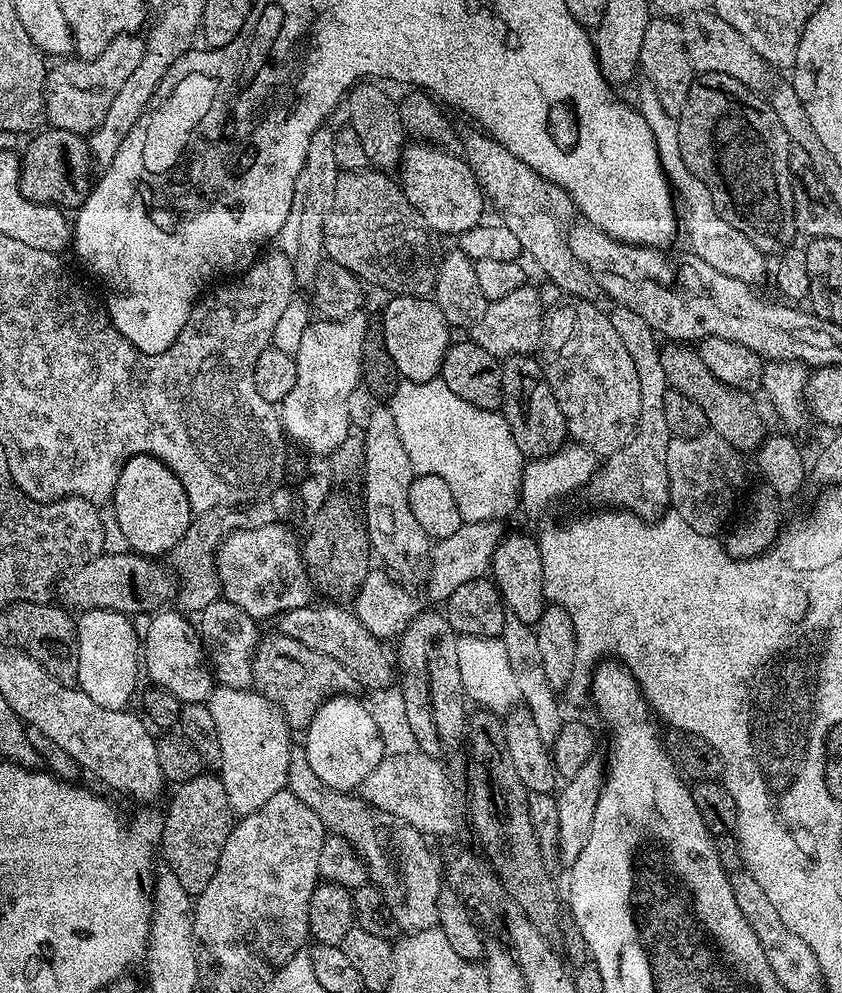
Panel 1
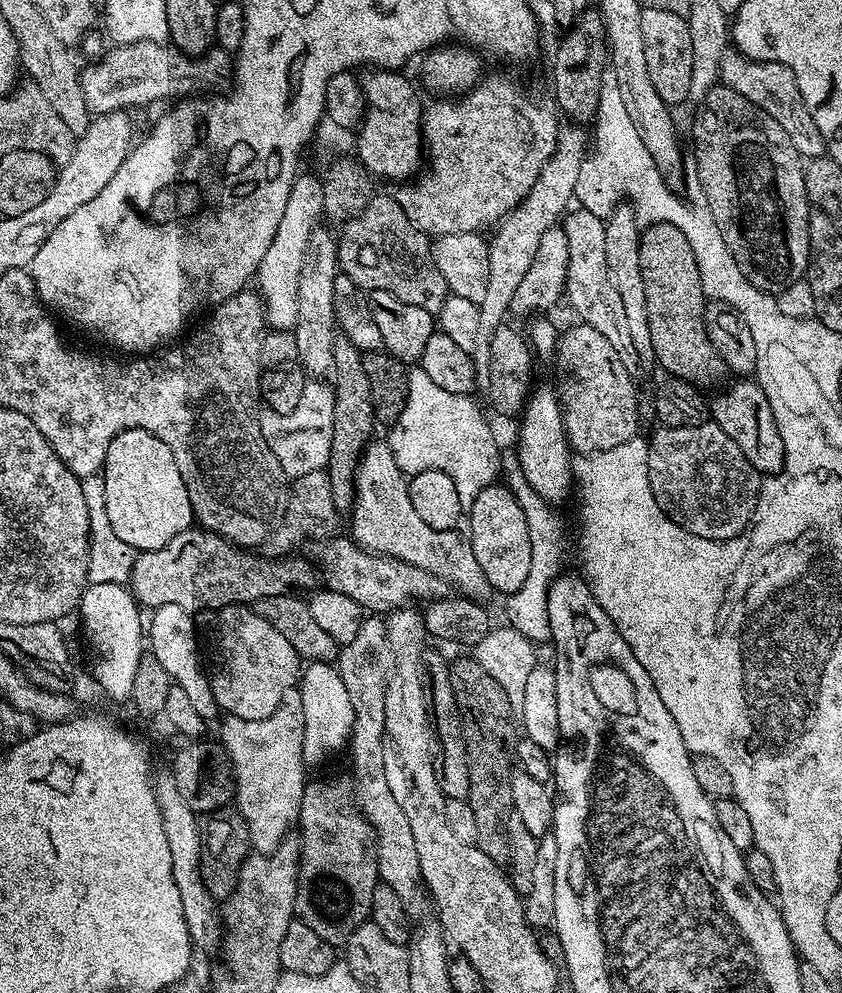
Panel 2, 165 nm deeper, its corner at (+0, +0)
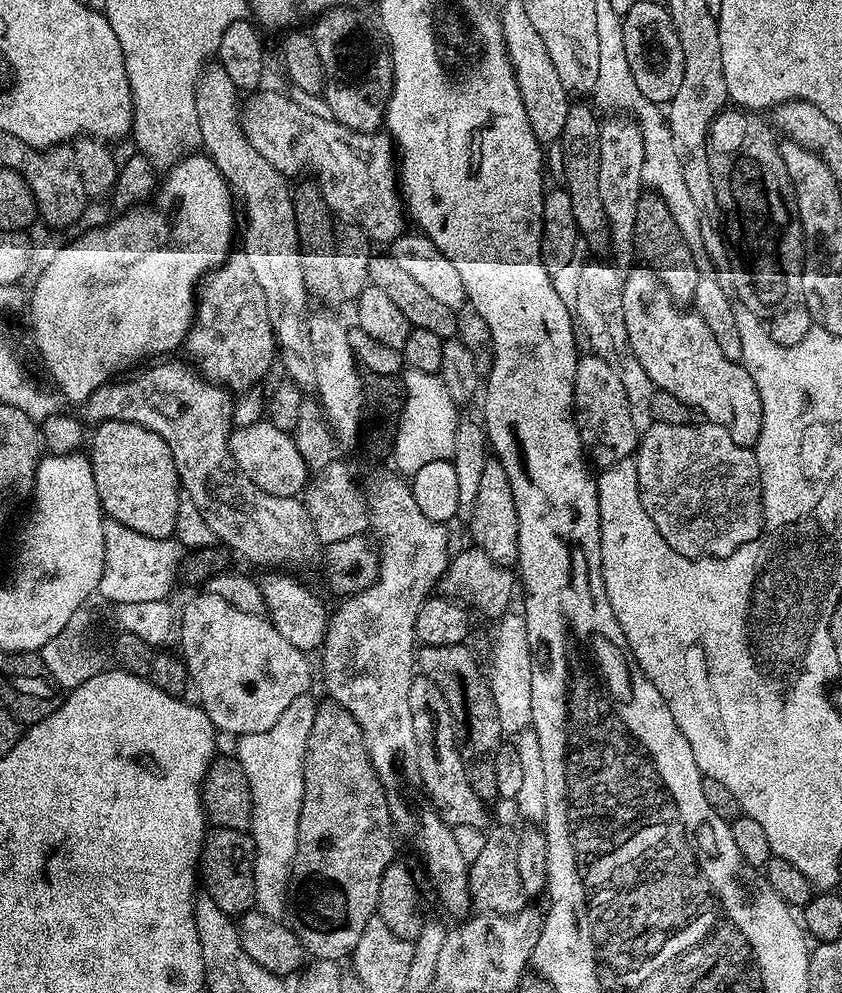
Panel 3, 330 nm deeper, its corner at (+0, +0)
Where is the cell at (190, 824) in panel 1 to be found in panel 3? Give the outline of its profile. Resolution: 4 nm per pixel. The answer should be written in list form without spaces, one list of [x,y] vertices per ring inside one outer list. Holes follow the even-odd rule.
[[[213,827],[205,835],[204,851],[202,853],[202,888],[214,902],[218,902],[218,910],[222,910],[228,916],[239,918],[245,912],[253,911],[256,895],[254,894],[254,858],[256,847],[251,835],[247,831],[239,832],[229,828]]]

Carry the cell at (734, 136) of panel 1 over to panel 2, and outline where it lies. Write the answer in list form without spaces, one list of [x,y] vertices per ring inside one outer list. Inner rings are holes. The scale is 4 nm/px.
[[[717,86],[703,96],[701,104],[704,105],[701,106],[700,113],[696,116],[696,125],[692,128],[692,136],[696,139],[696,176],[700,179],[701,190],[704,191],[703,203],[707,204],[708,212],[714,218],[726,246],[730,246],[730,254],[734,254],[734,262],[738,262],[738,270],[742,270],[742,274],[746,274],[748,281],[752,285],[758,286],[758,290],[773,294],[782,293],[792,283],[805,279],[808,271],[808,261],[810,259],[808,255],[810,250],[810,234],[808,233],[810,201],[804,181],[805,161],[798,154],[798,150],[794,150],[794,142],[790,142],[790,134],[786,134],[786,130],[782,130],[782,126],[778,126],[778,122],[774,122],[774,118],[770,118],[770,114],[766,114],[766,110],[762,110],[758,106],[754,106],[754,102],[742,98],[742,94],[723,86]]]

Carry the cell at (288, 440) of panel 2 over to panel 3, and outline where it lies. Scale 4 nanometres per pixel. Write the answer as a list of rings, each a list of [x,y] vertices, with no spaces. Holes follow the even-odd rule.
[[[260,418],[237,432],[235,429],[228,437],[228,451],[237,469],[266,494],[299,497],[303,493],[308,469],[298,454],[296,441],[289,433],[278,430],[278,426],[274,426],[267,418]]]

